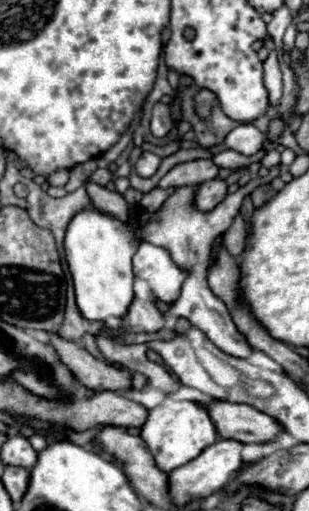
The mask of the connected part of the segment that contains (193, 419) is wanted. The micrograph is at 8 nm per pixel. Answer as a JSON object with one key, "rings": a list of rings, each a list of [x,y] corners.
{"rings":[[[166,398],[162,406],[152,408],[148,412],[148,418],[140,430],[142,430],[140,438],[148,444],[152,456],[156,460],[156,466],[162,472],[172,472],[174,468],[196,458],[204,448],[218,442],[214,424],[208,418],[206,410],[200,408],[196,402],[188,402],[188,400]]]}

